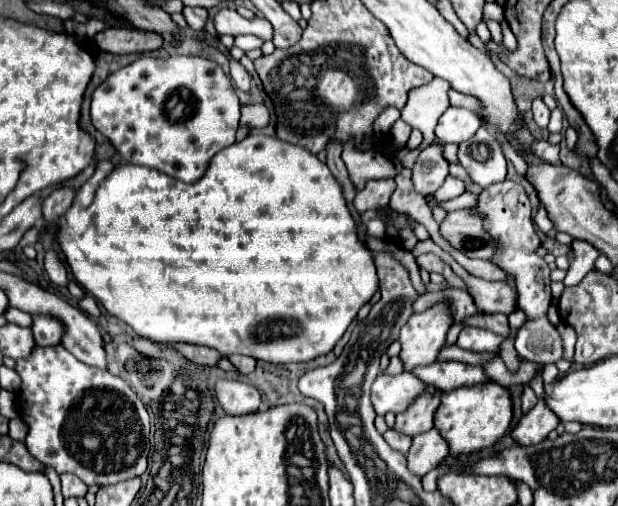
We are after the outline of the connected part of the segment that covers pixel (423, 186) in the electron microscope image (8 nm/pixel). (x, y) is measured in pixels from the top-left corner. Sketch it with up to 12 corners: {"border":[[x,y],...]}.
{"border":[[441,146],[415,160],[411,182],[421,196],[435,194],[449,166]]}

